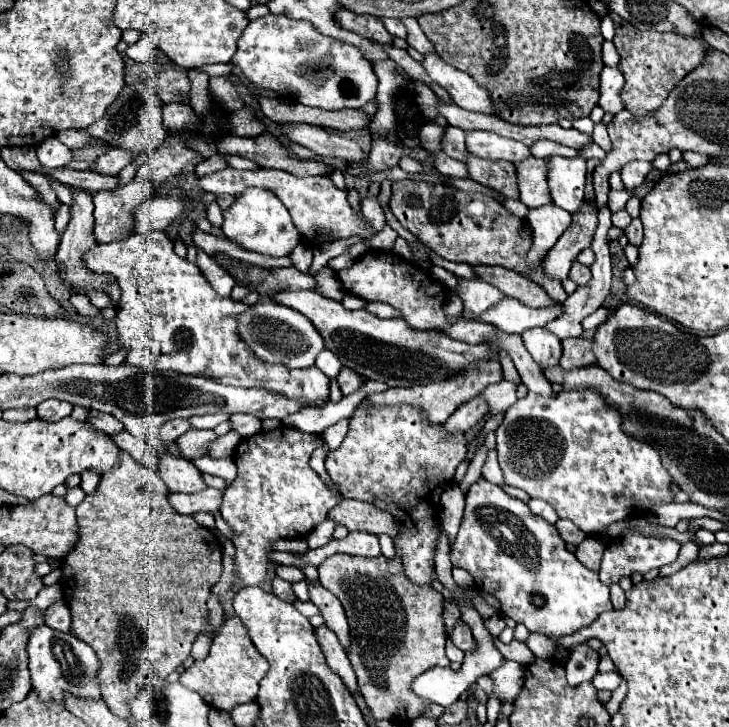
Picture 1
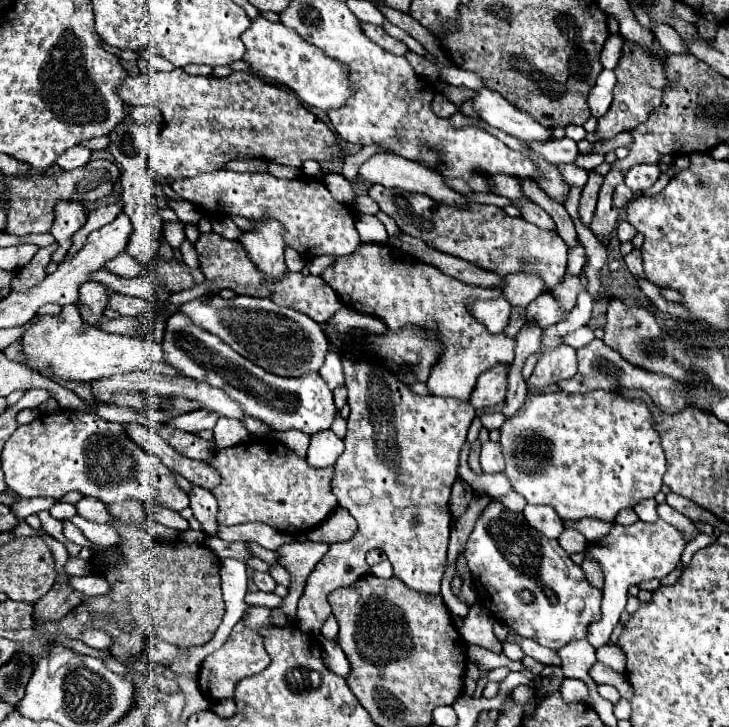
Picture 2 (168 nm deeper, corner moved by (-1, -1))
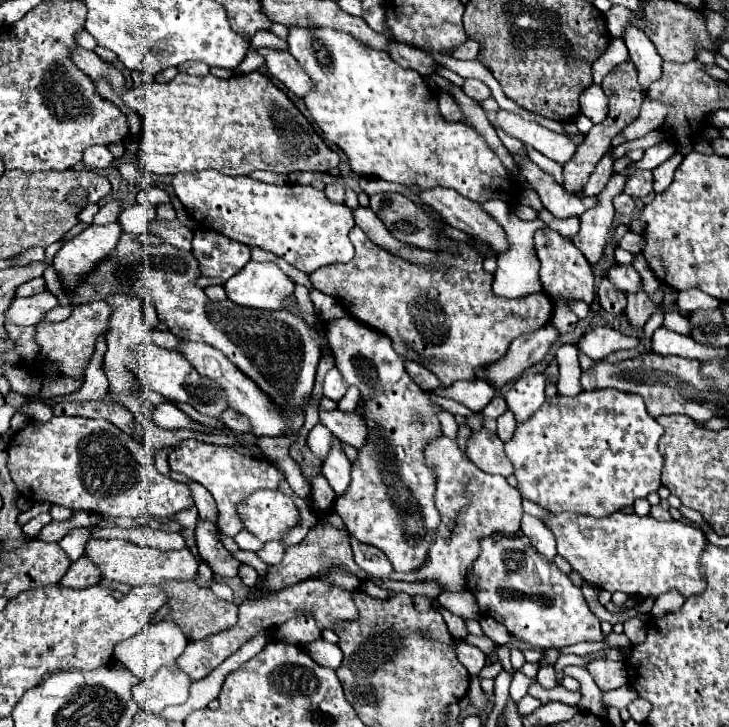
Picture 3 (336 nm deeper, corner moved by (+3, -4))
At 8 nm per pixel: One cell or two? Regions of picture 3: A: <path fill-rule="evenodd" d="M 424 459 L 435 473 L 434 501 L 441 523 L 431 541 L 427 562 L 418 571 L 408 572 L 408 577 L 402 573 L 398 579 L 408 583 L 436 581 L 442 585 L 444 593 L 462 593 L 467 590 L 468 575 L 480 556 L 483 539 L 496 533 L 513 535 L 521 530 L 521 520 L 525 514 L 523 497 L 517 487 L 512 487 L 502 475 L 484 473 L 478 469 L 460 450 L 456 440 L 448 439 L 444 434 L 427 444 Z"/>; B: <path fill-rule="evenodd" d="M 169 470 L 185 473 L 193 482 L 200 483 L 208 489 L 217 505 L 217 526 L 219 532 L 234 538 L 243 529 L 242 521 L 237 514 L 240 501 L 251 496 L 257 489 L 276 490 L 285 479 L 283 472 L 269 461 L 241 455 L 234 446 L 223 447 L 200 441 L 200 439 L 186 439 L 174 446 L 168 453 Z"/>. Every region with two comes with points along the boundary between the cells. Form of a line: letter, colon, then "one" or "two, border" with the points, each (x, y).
A: one
B: one

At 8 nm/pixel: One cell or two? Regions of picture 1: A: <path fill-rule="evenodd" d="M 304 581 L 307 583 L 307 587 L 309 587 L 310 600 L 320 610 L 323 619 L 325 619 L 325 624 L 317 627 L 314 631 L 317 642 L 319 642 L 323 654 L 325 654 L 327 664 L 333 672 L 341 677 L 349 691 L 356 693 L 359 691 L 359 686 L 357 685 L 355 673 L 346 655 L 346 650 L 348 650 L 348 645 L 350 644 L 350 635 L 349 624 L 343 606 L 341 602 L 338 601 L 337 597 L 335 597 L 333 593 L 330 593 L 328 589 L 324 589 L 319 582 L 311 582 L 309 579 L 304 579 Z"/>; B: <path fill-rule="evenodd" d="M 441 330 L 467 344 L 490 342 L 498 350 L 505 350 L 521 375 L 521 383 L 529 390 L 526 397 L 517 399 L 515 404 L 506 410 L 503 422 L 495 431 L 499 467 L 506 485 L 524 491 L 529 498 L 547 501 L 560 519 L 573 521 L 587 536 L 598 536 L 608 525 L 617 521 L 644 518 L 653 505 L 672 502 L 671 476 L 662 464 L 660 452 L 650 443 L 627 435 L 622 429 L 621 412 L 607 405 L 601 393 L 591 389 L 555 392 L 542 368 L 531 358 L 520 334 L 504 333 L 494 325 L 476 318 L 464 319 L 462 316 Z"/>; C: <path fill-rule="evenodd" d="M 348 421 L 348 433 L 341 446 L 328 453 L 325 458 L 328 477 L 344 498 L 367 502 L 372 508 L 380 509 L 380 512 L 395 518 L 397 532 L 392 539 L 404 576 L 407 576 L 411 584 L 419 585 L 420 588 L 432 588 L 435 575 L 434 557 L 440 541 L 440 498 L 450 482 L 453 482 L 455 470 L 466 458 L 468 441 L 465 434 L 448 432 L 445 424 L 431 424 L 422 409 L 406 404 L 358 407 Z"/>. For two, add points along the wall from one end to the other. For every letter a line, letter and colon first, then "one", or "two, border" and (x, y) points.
A: two, border (324, 624), (336, 634), (338, 641), (346, 649)
B: one
C: one

